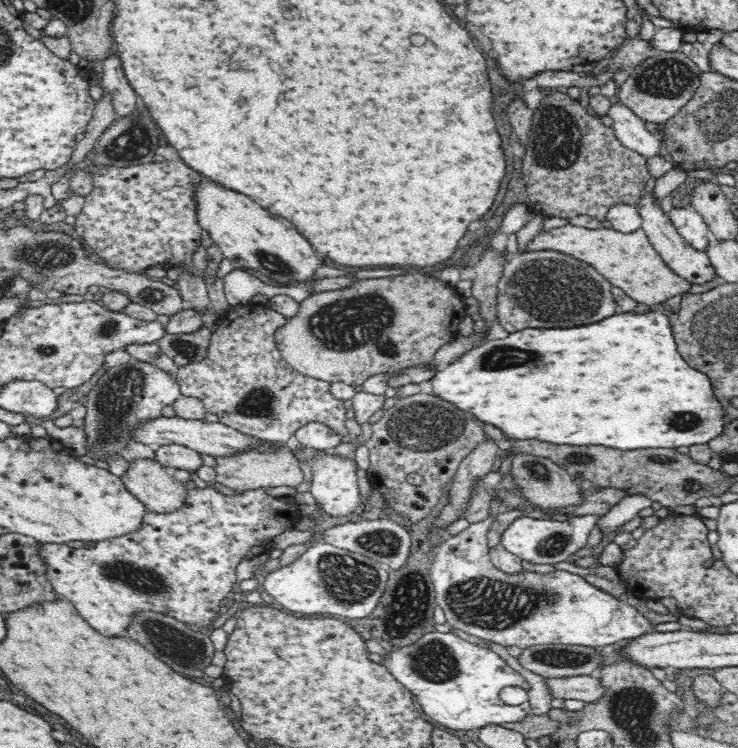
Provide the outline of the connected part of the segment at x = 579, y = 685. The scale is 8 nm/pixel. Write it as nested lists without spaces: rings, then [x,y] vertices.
[[[597,674],[548,679],[548,687],[554,699],[565,701],[594,703],[606,696],[606,687],[602,687],[602,681]]]

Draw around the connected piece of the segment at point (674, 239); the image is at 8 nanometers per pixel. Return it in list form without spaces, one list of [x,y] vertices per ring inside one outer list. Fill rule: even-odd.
[[[652,186],[641,193],[638,203],[634,206],[640,214],[641,228],[647,235],[650,244],[672,271],[678,273],[678,276],[689,280],[692,284],[704,284],[704,282],[712,280],[715,269],[712,267],[708,256],[704,251],[695,250],[695,248],[692,248],[682,239],[678,230],[672,225],[667,212],[663,211],[660,201],[656,199],[656,194],[654,194]]]

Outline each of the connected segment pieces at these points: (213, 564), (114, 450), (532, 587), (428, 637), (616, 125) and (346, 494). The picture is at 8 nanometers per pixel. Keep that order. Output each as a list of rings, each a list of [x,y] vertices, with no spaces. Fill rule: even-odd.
[[[211,483],[205,488],[196,488],[186,490],[184,494],[184,504],[180,508],[176,508],[174,512],[166,512],[162,514],[161,512],[152,512],[146,510],[144,518],[142,518],[142,524],[138,530],[134,532],[128,532],[128,534],[122,534],[122,536],[114,536],[113,538],[108,538],[106,540],[100,540],[92,548],[73,548],[64,544],[56,543],[39,543],[38,544],[38,555],[40,555],[40,561],[44,563],[46,567],[46,579],[52,583],[52,588],[56,591],[58,596],[66,599],[68,602],[72,603],[72,606],[76,609],[76,612],[82,616],[84,620],[94,629],[96,629],[100,634],[104,636],[127,636],[126,626],[130,626],[130,618],[140,612],[140,610],[153,610],[154,612],[163,612],[168,616],[176,617],[180,622],[186,624],[196,624],[196,626],[202,626],[206,628],[212,618],[216,618],[216,614],[220,612],[220,600],[228,596],[228,592],[233,590],[233,588],[238,584],[239,580],[236,577],[236,566],[239,562],[242,562],[246,557],[248,551],[260,542],[264,540],[270,540],[273,536],[277,534],[282,534],[288,530],[290,523],[298,519],[298,504],[294,497],[276,496],[270,493],[272,488],[254,488],[252,490],[238,491],[233,495],[226,495],[217,491],[214,485]]]
[[[132,358],[126,364],[112,368],[105,367],[105,372],[87,394],[83,429],[87,434],[89,452],[95,456],[121,454],[127,461],[134,458],[155,460],[154,446],[127,437],[136,424],[146,422],[150,418],[160,418],[162,408],[170,406],[180,395],[177,377],[156,367],[154,362],[142,362]]]
[[[493,499],[490,510],[492,517],[478,521],[454,536],[447,536],[435,548],[436,554],[430,569],[431,580],[436,591],[437,604],[445,612],[446,624],[460,628],[479,639],[492,640],[502,646],[530,648],[543,644],[580,645],[601,648],[624,638],[636,638],[653,632],[652,624],[638,612],[636,607],[596,588],[584,577],[565,570],[539,573],[521,569],[516,574],[502,572],[490,560],[486,534],[492,526],[499,507],[499,500]]]
[[[436,630],[427,632],[420,640],[410,646],[390,650],[388,658],[385,659],[385,665],[394,679],[398,680],[405,688],[410,690],[412,695],[416,696],[428,720],[441,728],[476,731],[490,724],[501,725],[520,722],[529,715],[528,701],[518,704],[518,706],[508,706],[508,704],[502,702],[500,697],[500,690],[506,688],[506,686],[514,686],[530,692],[530,684],[521,674],[515,668],[510,667],[496,652],[463,640],[451,631],[446,633]]]
[[[612,99],[612,106],[606,110],[606,115],[613,120],[613,130],[623,146],[641,154],[645,158],[656,156],[662,148],[661,140],[646,130],[646,124],[638,118],[631,108]]]
[[[315,450],[310,458],[309,465],[312,467],[310,492],[319,507],[323,508],[330,516],[357,516],[364,512],[360,505],[360,486],[358,485],[357,467],[352,456],[342,456],[333,453],[332,450]]]

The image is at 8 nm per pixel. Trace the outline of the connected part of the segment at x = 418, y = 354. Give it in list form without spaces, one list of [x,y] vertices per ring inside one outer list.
[[[406,274],[406,276],[392,276],[392,278],[368,278],[368,280],[358,280],[348,288],[342,290],[328,290],[319,293],[310,294],[308,298],[298,302],[298,314],[292,318],[287,317],[287,324],[281,327],[274,334],[276,347],[280,351],[280,356],[294,367],[298,372],[329,383],[344,382],[350,386],[356,387],[362,385],[368,378],[375,374],[398,373],[411,366],[424,365],[431,362],[433,356],[439,348],[450,343],[458,332],[458,325],[463,318],[467,316],[464,308],[464,298],[460,296],[454,286],[445,285],[438,276],[422,276],[422,274]]]

